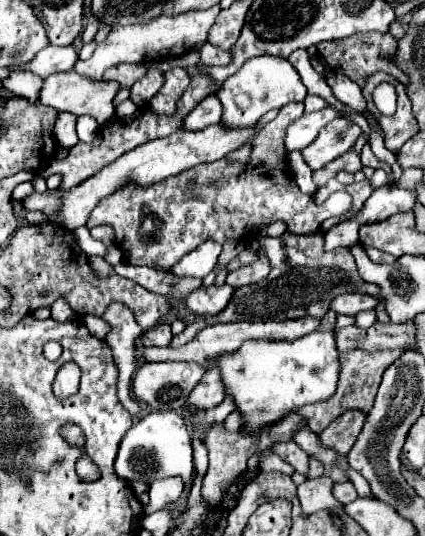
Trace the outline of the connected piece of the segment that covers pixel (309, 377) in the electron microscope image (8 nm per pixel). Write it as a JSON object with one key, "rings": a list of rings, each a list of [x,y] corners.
{"rings":[[[329,310],[321,319],[321,325],[317,331],[297,341],[245,341],[237,353],[221,355],[215,361],[215,367],[219,365],[221,369],[225,391],[235,399],[237,409],[247,417],[247,423],[243,427],[245,431],[253,433],[273,421],[279,421],[281,417],[285,417],[287,413],[291,413],[293,409],[301,405],[329,399],[335,393],[337,381],[339,381],[339,353],[333,341],[336,318],[337,313]]]}

